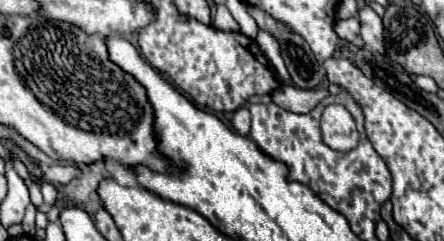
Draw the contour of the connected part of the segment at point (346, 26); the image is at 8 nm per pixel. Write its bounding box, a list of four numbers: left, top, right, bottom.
[335,17,363,47]

